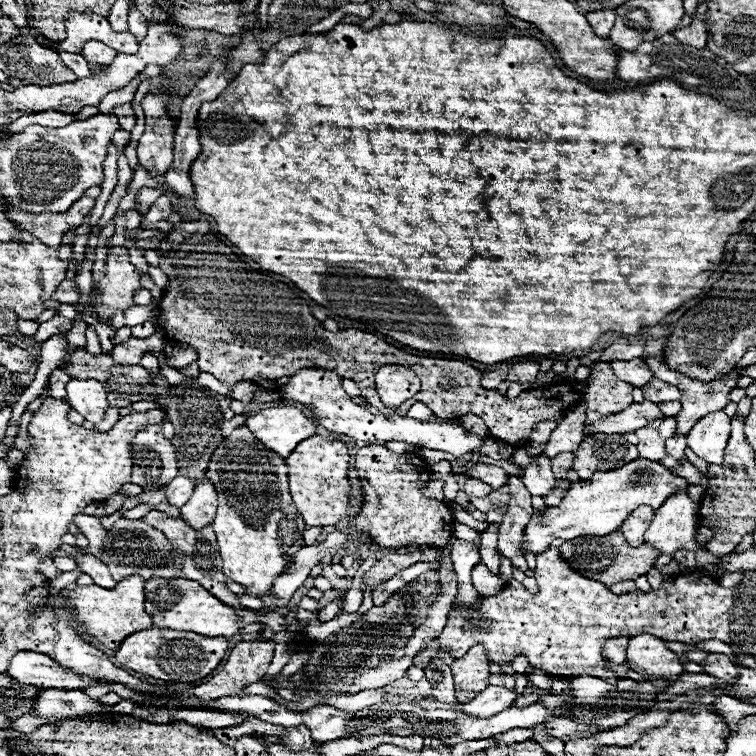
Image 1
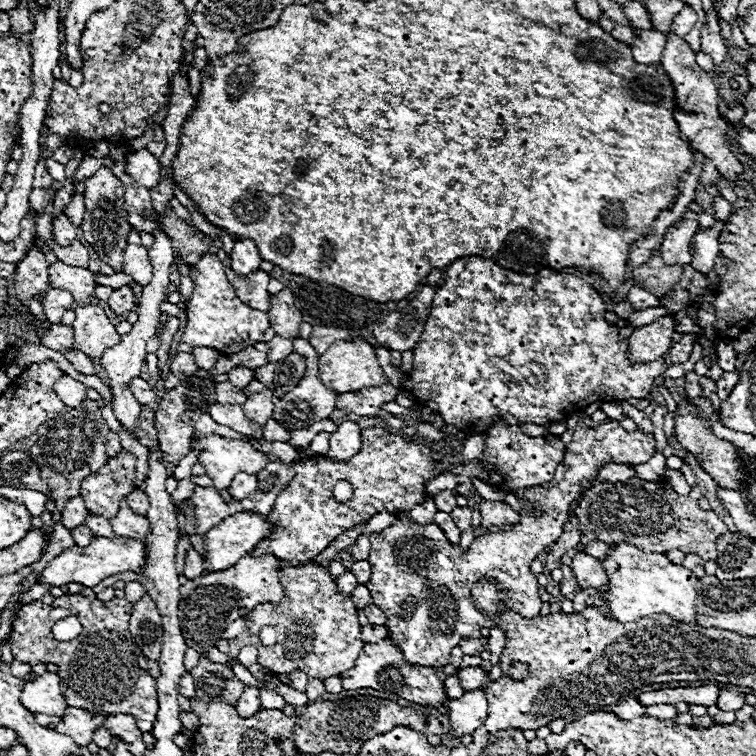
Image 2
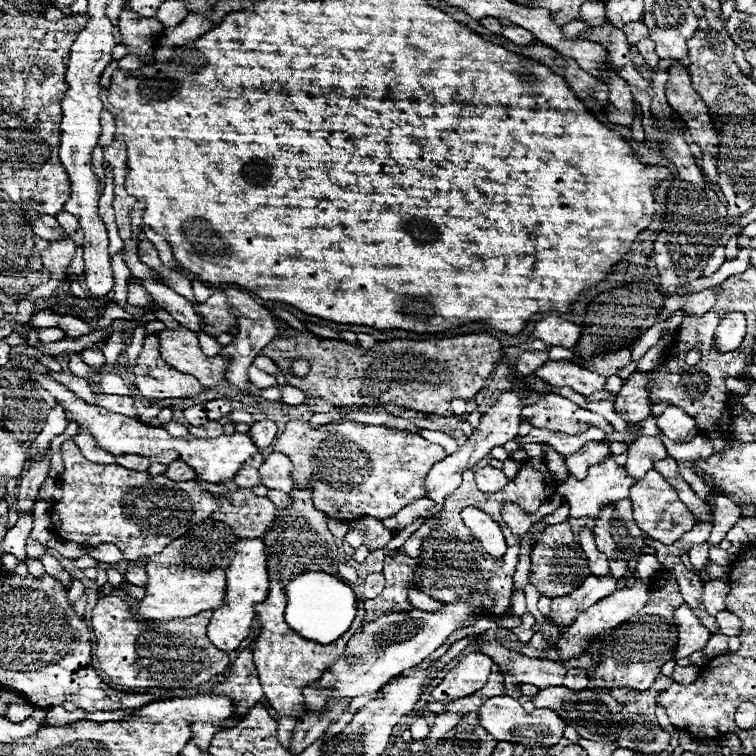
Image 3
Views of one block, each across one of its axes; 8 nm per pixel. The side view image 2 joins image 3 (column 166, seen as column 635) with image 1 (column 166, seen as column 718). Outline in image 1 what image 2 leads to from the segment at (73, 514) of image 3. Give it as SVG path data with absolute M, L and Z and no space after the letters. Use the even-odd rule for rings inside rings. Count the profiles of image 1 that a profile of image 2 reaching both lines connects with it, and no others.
M156 510L148 512L148 514L144 516L144 522L146 522L146 524L152 524L152 526L156 526L156 528L160 528L160 530L168 536L170 544L172 544L178 552L184 554L184 568L182 568L182 572L184 572L184 576L186 576L188 580L196 580L198 584L202 584L204 588L208 588L208 592L212 592L212 596L216 596L220 602L224 602L224 604L228 604L228 606L232 606L232 608L236 608L236 610L244 608L244 606L238 602L236 594L232 594L232 592L226 588L226 580L228 580L228 578L226 578L224 572L222 572L222 560L220 560L220 552L218 552L218 548L216 548L216 538L214 538L212 526L206 526L206 528L202 528L202 530L192 530L192 528L188 528L188 524L184 524L184 520L180 520L180 518L166 518L162 512L156 512Z

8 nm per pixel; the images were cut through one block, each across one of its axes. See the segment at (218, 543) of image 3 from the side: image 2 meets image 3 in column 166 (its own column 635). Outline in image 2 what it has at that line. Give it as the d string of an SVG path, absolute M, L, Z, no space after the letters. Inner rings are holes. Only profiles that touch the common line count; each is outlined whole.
M610 544L608 556L602 560L608 574L608 590L600 594L610 608L610 616L622 624L636 622L642 616L668 614L678 622L694 624L696 612L696 584L698 578L684 566L672 564L666 554L642 552L634 544Z

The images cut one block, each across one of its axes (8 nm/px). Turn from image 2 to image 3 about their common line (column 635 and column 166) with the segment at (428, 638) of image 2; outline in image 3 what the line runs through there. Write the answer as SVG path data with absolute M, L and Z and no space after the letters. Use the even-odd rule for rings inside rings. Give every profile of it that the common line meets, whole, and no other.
M31 371L29 373L34 375L35 380L45 390L49 391L80 428L86 428L90 432L90 436L96 440L98 448L102 448L114 456L138 454L138 456L148 458L152 464L172 464L172 462L180 460L180 462L186 462L190 468L194 468L194 472L200 480L210 482L210 484L220 484L224 480L232 480L232 476L236 476L236 472L244 464L248 464L252 468L260 468L260 464L264 462L256 444L246 434L232 434L232 436L222 434L216 438L194 438L192 434L186 434L182 438L172 438L164 428L146 426L140 420L110 412L100 406L86 404L74 392L70 392L67 387L53 380L47 373L33 373Z

